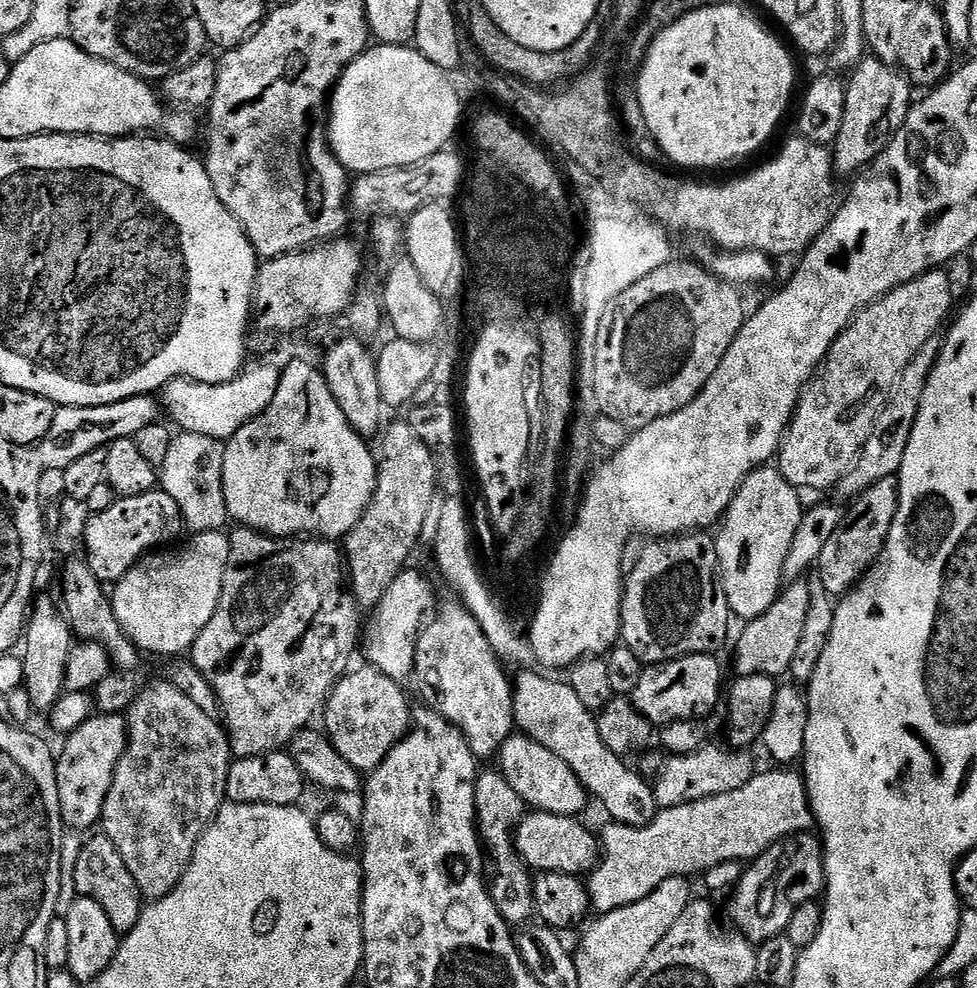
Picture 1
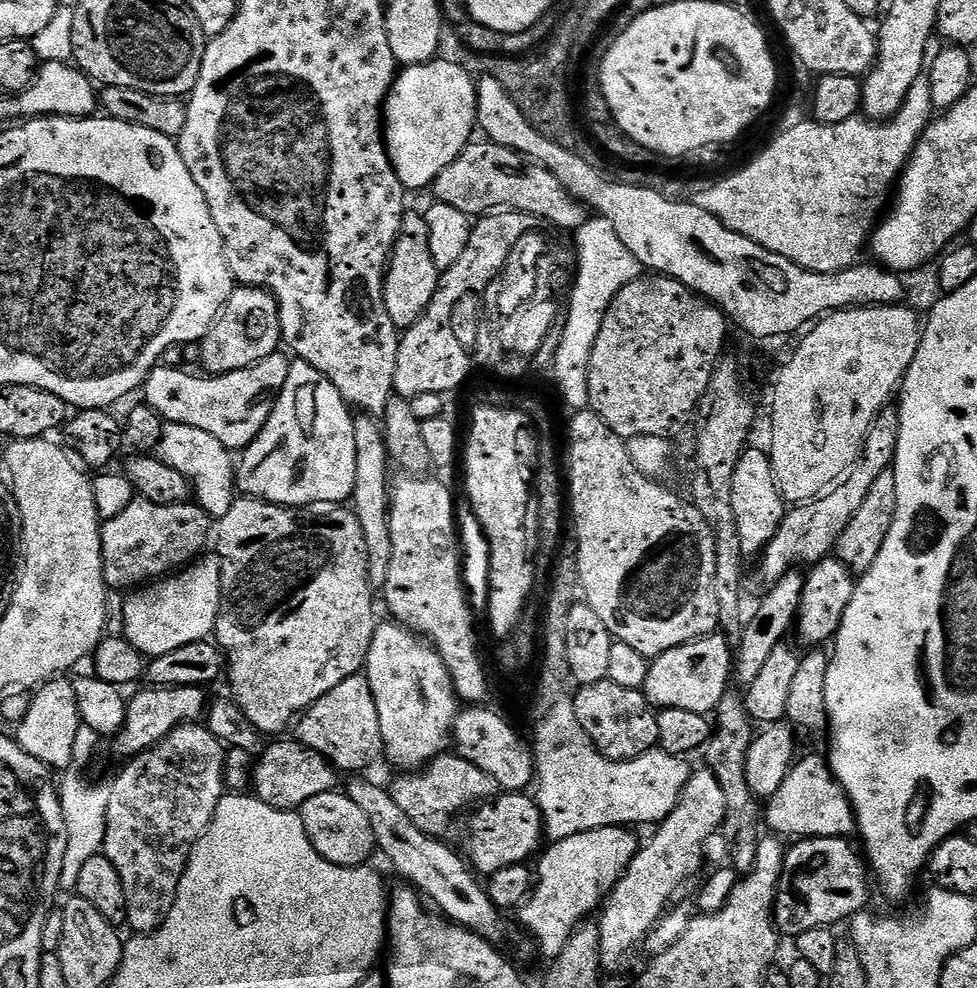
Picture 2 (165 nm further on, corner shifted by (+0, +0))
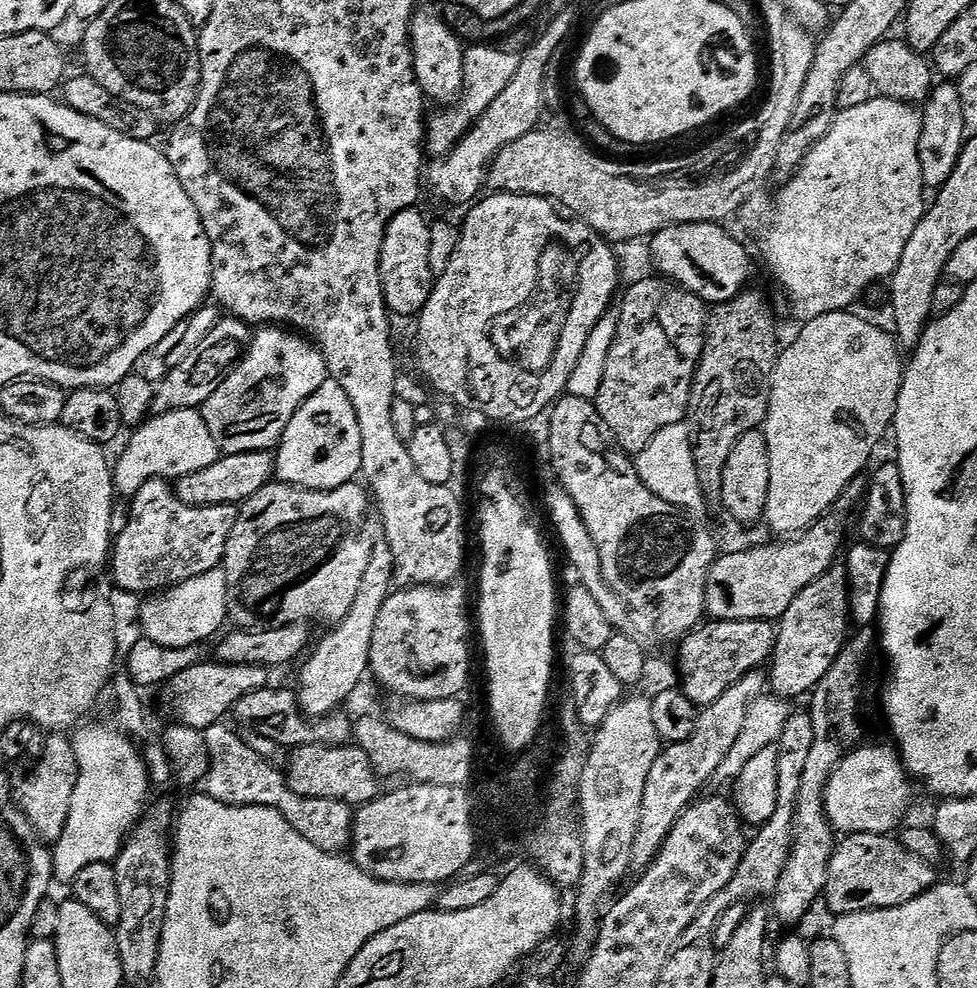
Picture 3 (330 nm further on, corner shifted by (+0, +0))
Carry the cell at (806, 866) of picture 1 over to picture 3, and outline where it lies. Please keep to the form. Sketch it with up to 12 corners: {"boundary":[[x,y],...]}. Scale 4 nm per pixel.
{"boundary":[[882,834],[844,836],[826,874],[833,917],[914,902],[937,869]]}

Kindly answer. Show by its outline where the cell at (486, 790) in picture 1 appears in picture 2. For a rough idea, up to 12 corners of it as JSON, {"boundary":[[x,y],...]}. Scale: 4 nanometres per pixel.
{"boundary":[[455,754],[390,784],[418,830],[447,837],[493,799],[494,778]]}

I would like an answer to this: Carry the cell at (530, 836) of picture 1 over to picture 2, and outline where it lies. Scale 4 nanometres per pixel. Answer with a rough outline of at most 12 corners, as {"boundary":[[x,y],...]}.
{"boundary":[[528,794],[481,803],[463,851],[485,877],[528,864],[546,840]]}

